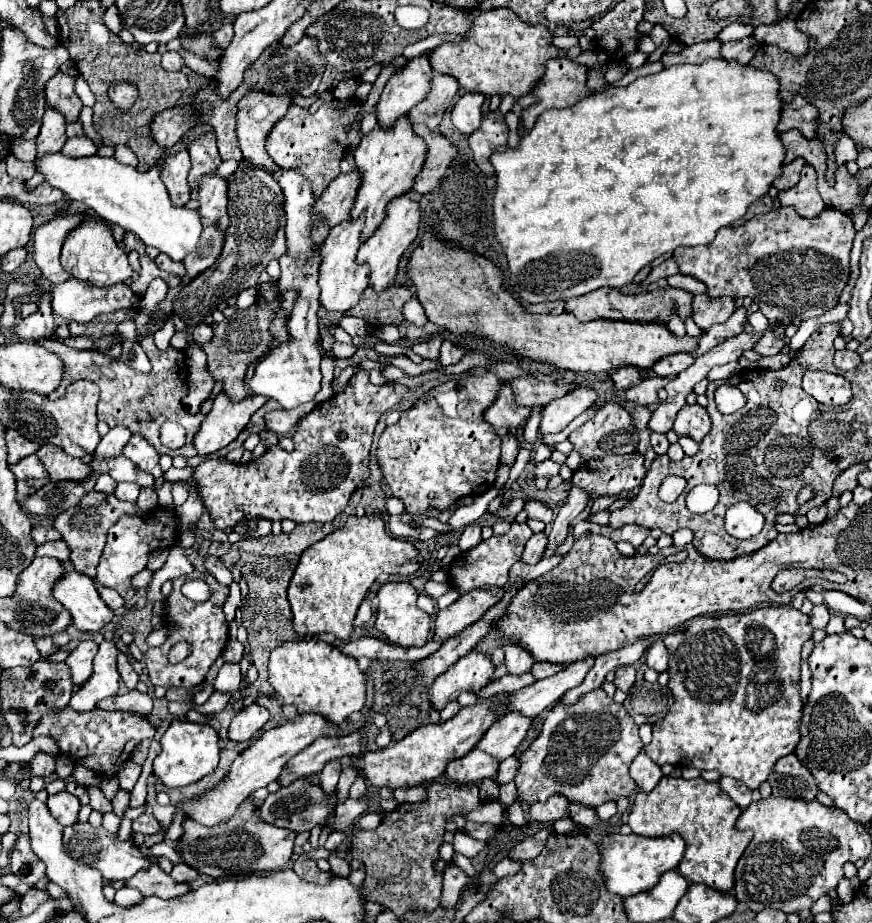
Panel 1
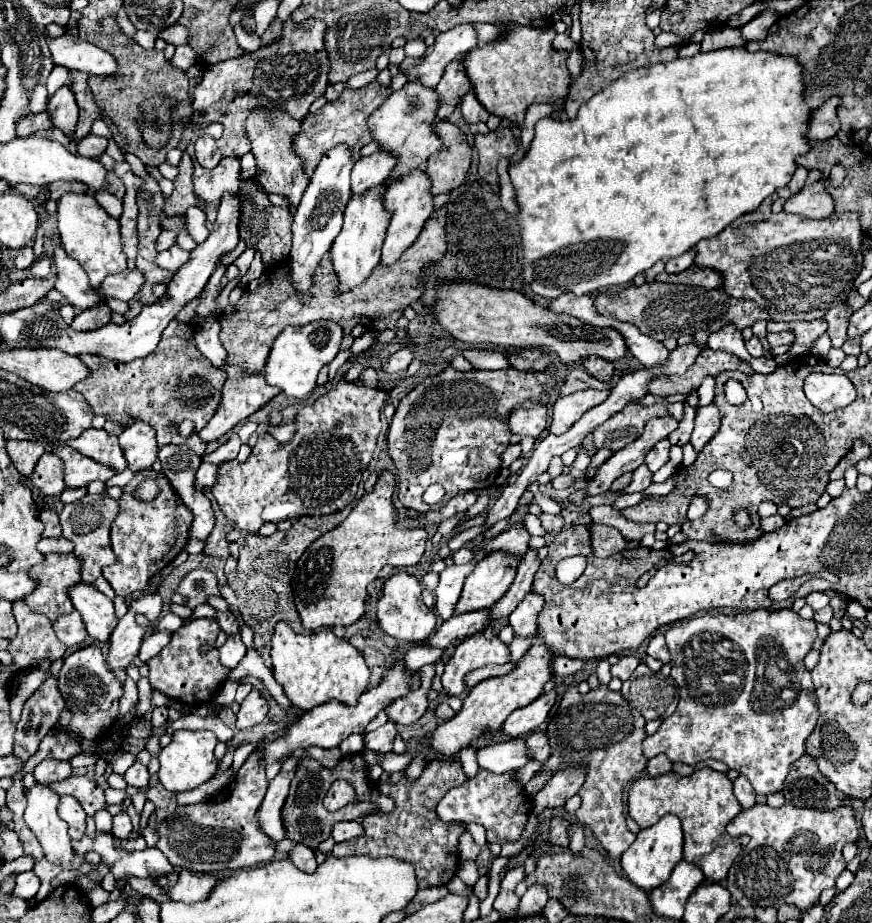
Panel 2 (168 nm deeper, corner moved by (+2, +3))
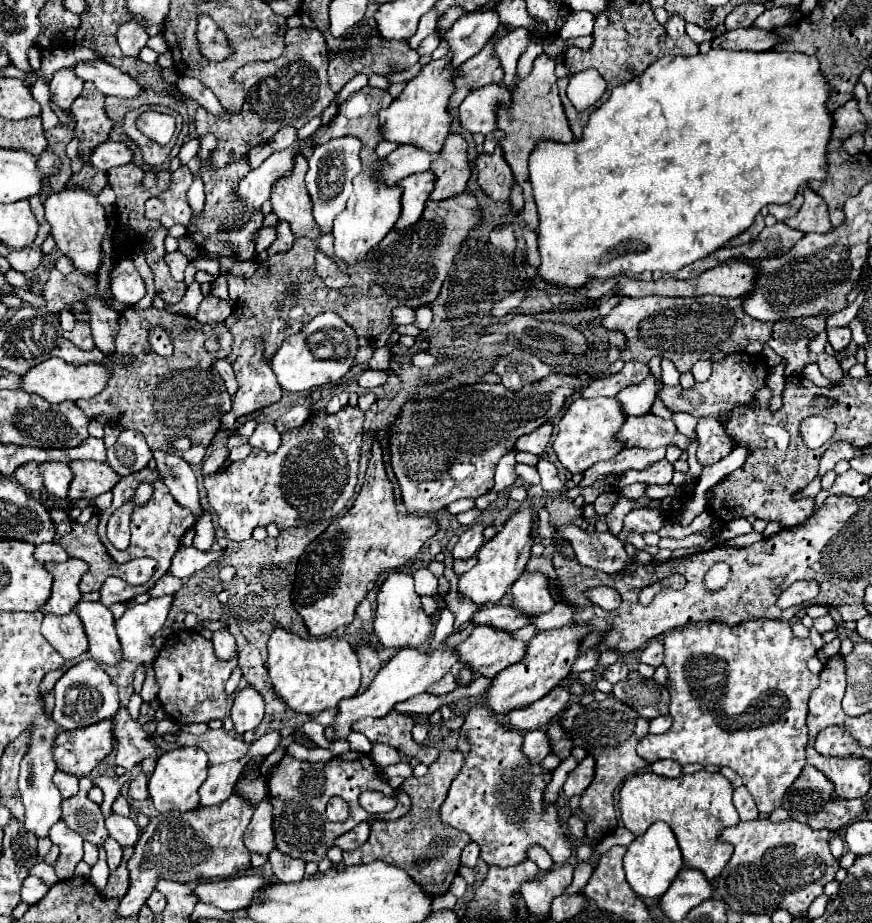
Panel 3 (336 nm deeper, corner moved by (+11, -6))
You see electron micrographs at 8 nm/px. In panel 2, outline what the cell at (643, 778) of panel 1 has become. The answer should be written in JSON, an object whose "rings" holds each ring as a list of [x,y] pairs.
{"rings":[[[657,755],[657,757],[647,761],[647,775],[649,777],[657,777],[657,775],[663,775],[669,771],[671,771],[671,761],[663,755]]]}

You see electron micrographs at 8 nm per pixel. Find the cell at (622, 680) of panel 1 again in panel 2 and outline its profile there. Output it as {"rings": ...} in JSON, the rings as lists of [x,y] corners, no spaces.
{"rings":[[[621,657],[613,667],[611,667],[611,675],[625,681],[633,671],[635,667],[639,665],[639,659],[637,657]]]}

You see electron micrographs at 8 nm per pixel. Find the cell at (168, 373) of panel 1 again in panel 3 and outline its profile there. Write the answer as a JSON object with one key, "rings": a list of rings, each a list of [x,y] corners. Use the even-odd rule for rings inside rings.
{"rings":[[[154,306],[138,312],[136,308],[128,308],[120,316],[120,332],[118,332],[118,358],[132,356],[132,364],[128,368],[110,362],[112,378],[110,384],[92,400],[78,400],[76,404],[84,410],[86,416],[94,418],[98,414],[108,416],[112,424],[122,424],[124,428],[138,430],[146,436],[150,450],[172,450],[174,438],[190,438],[192,446],[186,450],[188,464],[200,464],[206,448],[212,438],[220,430],[220,418],[232,408],[230,394],[226,392],[224,380],[212,368],[212,362],[226,358],[232,350],[232,334],[224,324],[200,324],[196,318],[174,318],[170,312],[156,310]],[[142,320],[168,328],[174,340],[174,354],[170,358],[158,356],[150,342],[148,332],[140,326]],[[212,336],[220,336],[222,348],[218,354],[208,354],[204,350],[204,342]],[[132,342],[140,342],[140,350],[132,350]],[[184,374],[188,374],[188,382],[184,382]]]}

